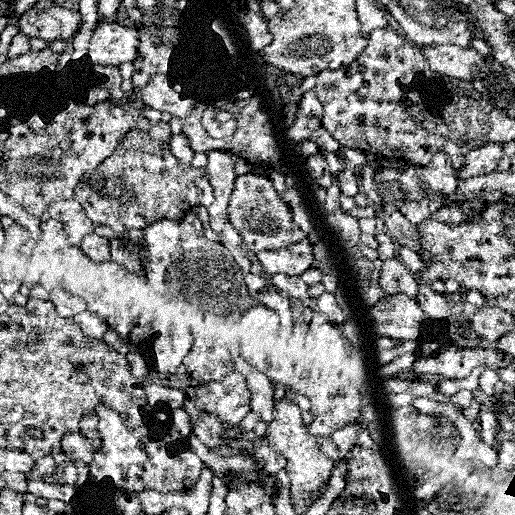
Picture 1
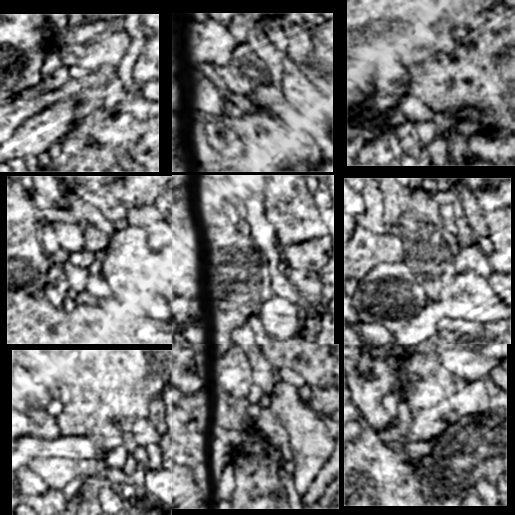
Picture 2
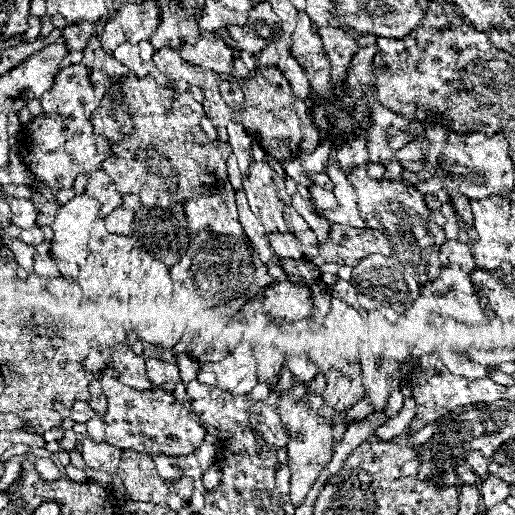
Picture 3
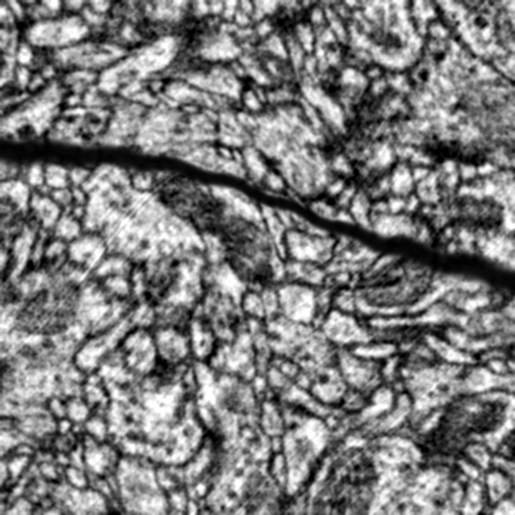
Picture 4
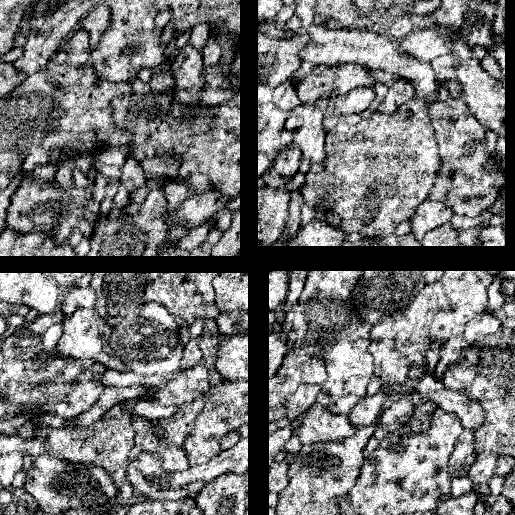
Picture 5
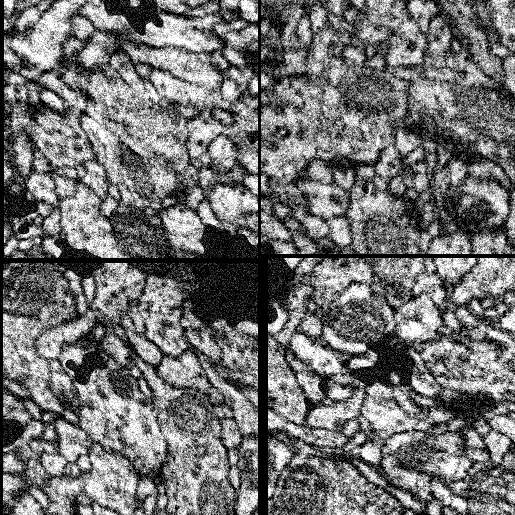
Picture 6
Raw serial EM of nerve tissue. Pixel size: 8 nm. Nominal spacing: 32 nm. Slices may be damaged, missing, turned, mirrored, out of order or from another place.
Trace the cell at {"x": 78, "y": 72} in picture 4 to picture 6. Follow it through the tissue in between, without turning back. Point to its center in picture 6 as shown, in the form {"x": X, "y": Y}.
{"x": 82, "y": 29}

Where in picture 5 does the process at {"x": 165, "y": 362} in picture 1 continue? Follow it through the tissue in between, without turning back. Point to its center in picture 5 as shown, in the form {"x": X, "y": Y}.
{"x": 398, "y": 343}

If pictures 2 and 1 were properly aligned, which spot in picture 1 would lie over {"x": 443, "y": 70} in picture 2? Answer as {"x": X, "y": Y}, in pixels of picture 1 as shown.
{"x": 352, "y": 109}

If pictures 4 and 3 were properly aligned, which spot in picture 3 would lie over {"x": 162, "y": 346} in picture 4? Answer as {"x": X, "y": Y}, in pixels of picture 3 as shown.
{"x": 149, "y": 368}

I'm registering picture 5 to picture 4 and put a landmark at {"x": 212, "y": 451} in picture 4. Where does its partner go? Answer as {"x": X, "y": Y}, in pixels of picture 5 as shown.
{"x": 337, "y": 506}

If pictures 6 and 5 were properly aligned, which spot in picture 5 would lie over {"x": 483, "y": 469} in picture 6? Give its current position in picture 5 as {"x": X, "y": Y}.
{"x": 18, "y": 496}

